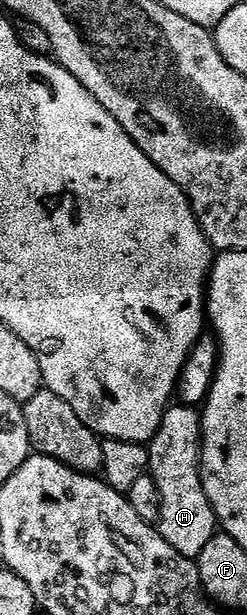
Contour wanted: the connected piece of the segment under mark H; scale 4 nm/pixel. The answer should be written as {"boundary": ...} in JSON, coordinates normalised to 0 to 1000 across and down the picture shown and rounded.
{"boundary":[[[725,657],[684,659],[656,676],[656,689],[640,702],[615,711],[615,717],[595,720],[599,728],[599,761],[615,777],[640,787],[640,800],[656,800],[656,839],[640,850],[648,870],[737,904],[769,909],[798,909],[850,885],[850,878],[883,865],[874,834],[818,793],[810,779],[810,683],[818,673],[789,660],[733,660]]]}

